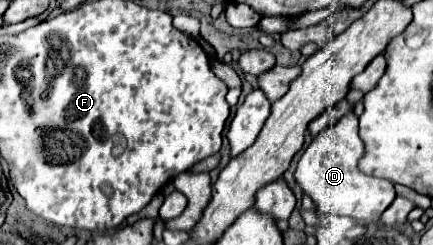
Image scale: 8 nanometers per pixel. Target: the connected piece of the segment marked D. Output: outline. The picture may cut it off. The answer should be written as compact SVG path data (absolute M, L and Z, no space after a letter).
M351 109L341 121L319 133L305 149L305 153L299 157L295 181L301 187L301 191L313 199L319 211L329 215L347 215L367 223L377 223L379 215L395 199L395 189L389 179L377 179L357 169L357 161L363 155L363 141L357 135L357 127L359 117Z

